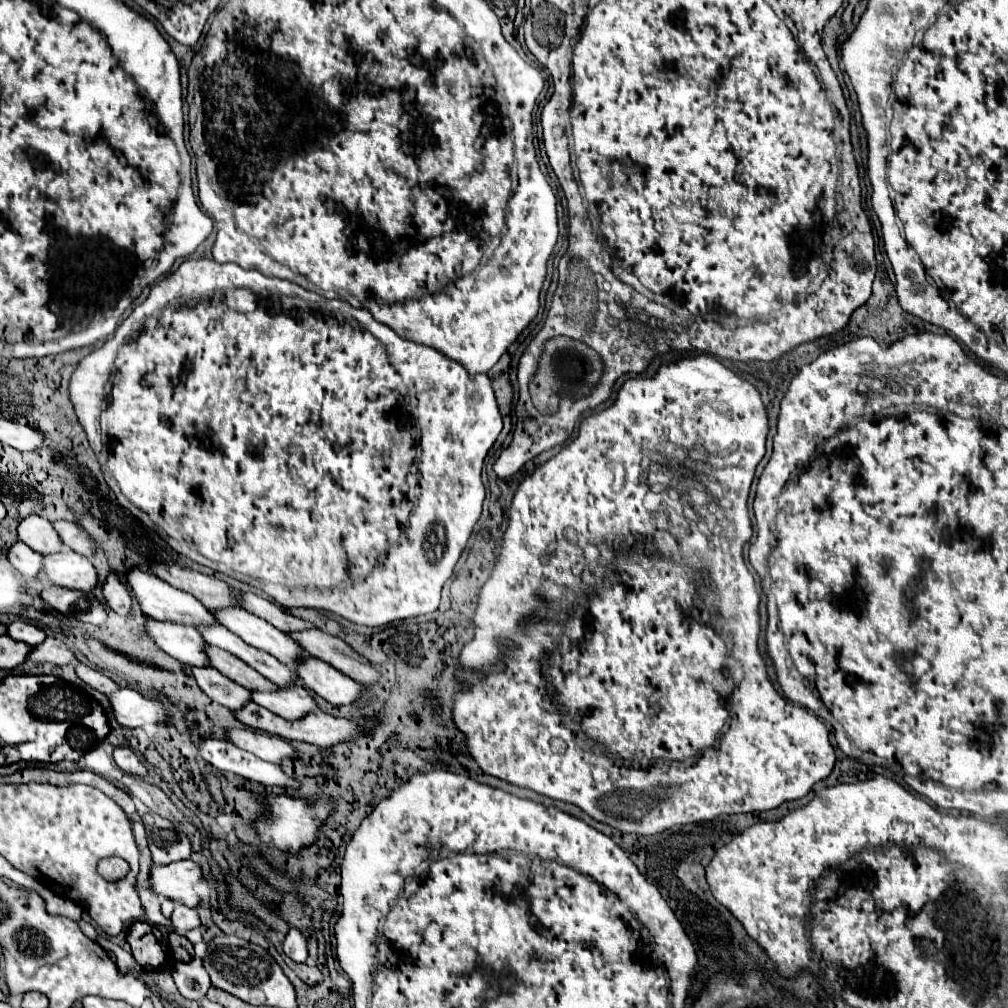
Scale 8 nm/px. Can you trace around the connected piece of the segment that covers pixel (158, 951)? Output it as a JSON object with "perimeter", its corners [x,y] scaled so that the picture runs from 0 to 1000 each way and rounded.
{"perimeter":[[[135,914],[135,916],[131,916],[125,932],[131,939],[133,951],[145,963],[157,961],[165,955],[165,943],[161,941],[161,938],[165,938],[165,932],[153,918],[143,916],[143,914]]]}

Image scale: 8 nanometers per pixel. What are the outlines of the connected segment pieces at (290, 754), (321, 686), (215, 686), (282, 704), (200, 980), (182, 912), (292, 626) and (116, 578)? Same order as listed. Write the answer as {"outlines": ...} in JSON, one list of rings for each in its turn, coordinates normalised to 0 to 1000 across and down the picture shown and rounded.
{"outlines":[[[[228,723],[226,733],[238,743],[244,743],[252,747],[254,751],[270,755],[270,757],[278,757],[282,753],[288,753],[288,755],[298,753],[298,747],[284,733],[278,733],[274,729],[268,731],[268,729],[252,727],[246,723]]],[[[304,652],[302,658],[294,662],[294,668],[308,686],[321,691],[329,699],[347,699],[361,688],[361,680],[345,674],[345,670],[313,652]]],[[[190,662],[190,668],[198,680],[198,684],[214,697],[228,701],[230,705],[234,705],[234,701],[242,701],[242,697],[246,697],[246,684],[230,678],[230,674],[226,674],[224,670],[216,668],[212,662]]],[[[304,682],[276,684],[272,688],[250,686],[250,695],[282,713],[298,713],[298,709],[306,709],[306,705],[317,703],[313,693],[308,689]]],[[[194,949],[188,955],[175,955],[171,961],[171,969],[175,973],[177,983],[187,991],[200,991],[206,983],[208,967],[200,957],[200,951]]],[[[175,896],[173,906],[171,906],[171,916],[173,916],[173,922],[177,926],[188,924],[188,922],[196,922],[200,918],[194,902],[188,902],[188,900],[181,898],[181,896]]],[[[238,586],[238,588],[240,588],[238,594],[242,594],[240,600],[242,600],[248,608],[252,608],[252,610],[264,614],[266,618],[270,618],[272,622],[276,622],[276,624],[280,624],[280,626],[284,626],[284,628],[300,626],[300,624],[313,624],[308,616],[302,616],[302,614],[298,614],[298,612],[292,612],[284,602],[280,602],[280,600],[276,600],[276,598],[264,594],[264,592],[260,592],[260,590],[252,590],[252,588],[248,588],[248,586],[246,586],[246,588]]],[[[111,566],[105,574],[105,578],[101,580],[101,588],[103,588],[103,596],[105,600],[117,608],[117,610],[127,610],[131,604],[131,588],[127,586],[121,570],[117,566]]]]}

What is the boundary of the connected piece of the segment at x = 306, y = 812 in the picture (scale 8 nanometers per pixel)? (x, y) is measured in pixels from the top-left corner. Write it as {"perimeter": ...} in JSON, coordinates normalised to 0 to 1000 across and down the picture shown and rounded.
{"perimeter":[[[276,789],[276,791],[266,793],[266,799],[268,799],[270,813],[268,814],[256,813],[254,822],[258,824],[258,828],[262,830],[264,836],[272,836],[282,844],[296,844],[298,840],[312,836],[313,834],[313,822],[323,814],[323,811],[329,805],[329,799],[325,795],[296,793],[296,791],[284,791],[284,789]]]}

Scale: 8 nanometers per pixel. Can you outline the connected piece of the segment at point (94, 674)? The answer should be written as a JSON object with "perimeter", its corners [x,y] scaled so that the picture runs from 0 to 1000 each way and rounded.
{"perimeter":[[[79,658],[79,660],[75,662],[75,668],[77,668],[77,672],[79,672],[85,680],[89,680],[91,684],[95,684],[95,686],[99,686],[99,688],[103,688],[103,689],[109,689],[111,686],[115,686],[115,684],[119,682],[113,674],[109,674],[109,672],[103,670],[101,666],[91,664],[91,662],[83,660],[83,658]]]}

